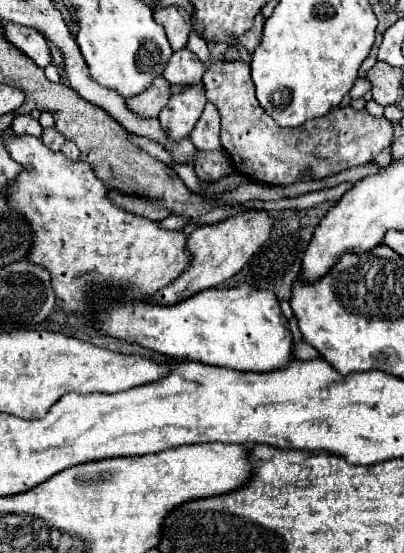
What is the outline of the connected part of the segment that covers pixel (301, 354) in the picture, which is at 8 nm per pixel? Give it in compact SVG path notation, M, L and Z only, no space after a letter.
M301 340L301 342L295 342L295 358L297 360L313 360L313 358L319 358L319 352L313 350L311 344Z

